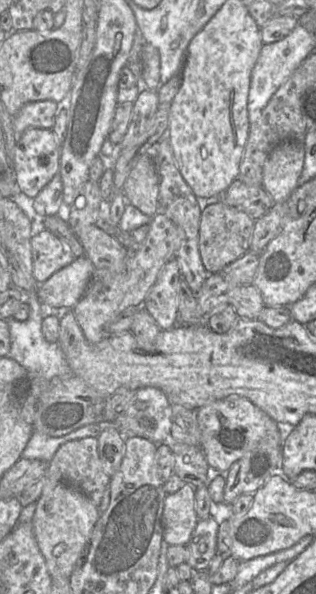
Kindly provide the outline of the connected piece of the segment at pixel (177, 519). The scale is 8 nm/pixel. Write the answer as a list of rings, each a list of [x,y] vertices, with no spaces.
[[[185,484],[176,493],[167,494],[162,514],[163,540],[169,545],[184,545],[190,541],[198,523],[195,511],[196,488]]]

